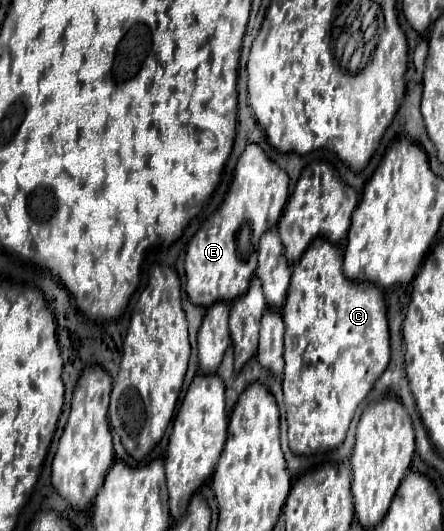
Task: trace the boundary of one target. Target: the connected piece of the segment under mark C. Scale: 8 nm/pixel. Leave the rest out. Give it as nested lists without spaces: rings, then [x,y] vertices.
[[[314,239],[302,259],[294,265],[288,299],[282,307],[286,323],[284,337],[284,403],[288,421],[288,443],[298,455],[322,453],[342,445],[348,425],[360,401],[370,393],[376,379],[390,361],[390,335],[386,321],[386,303],[378,287],[370,283],[352,283],[342,269],[342,249],[326,239]]]

